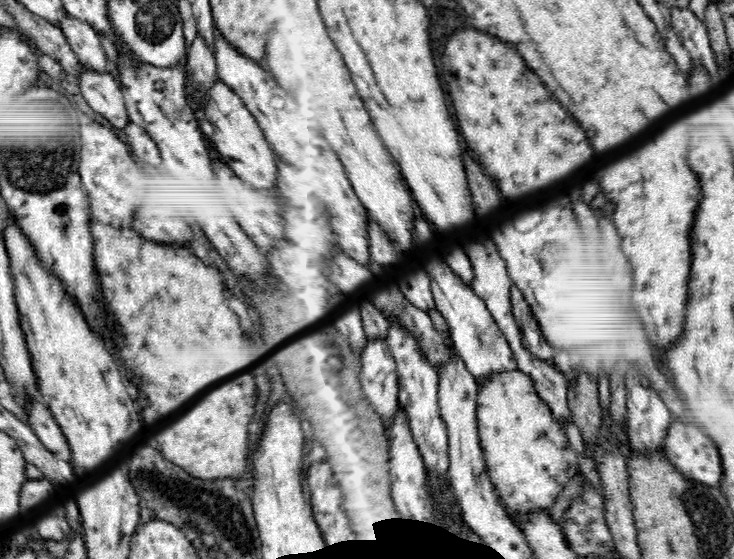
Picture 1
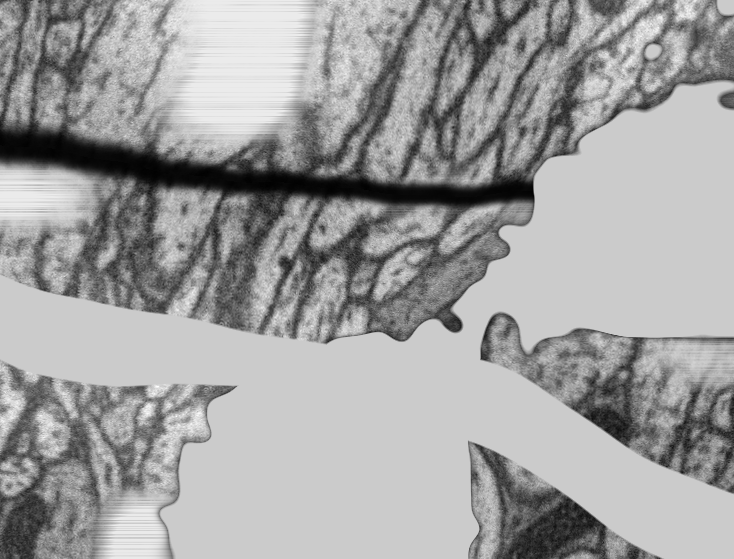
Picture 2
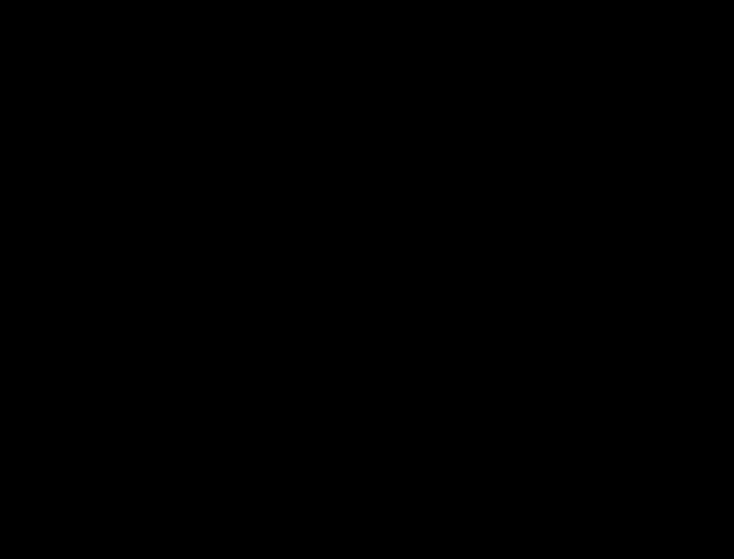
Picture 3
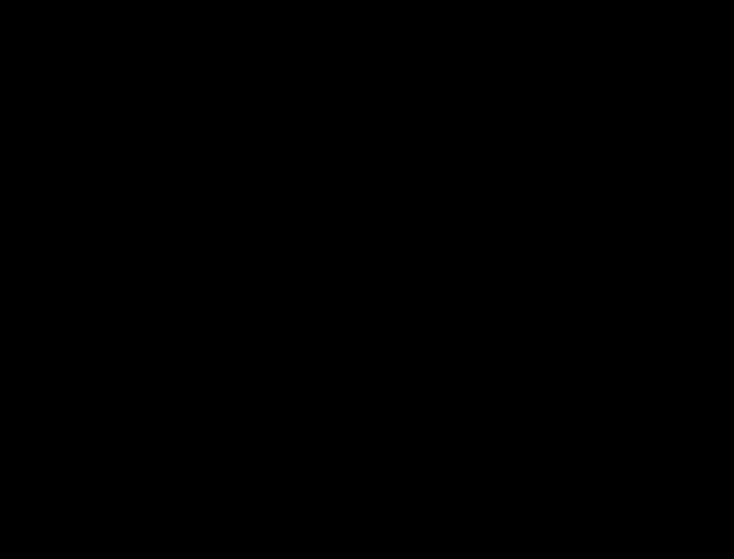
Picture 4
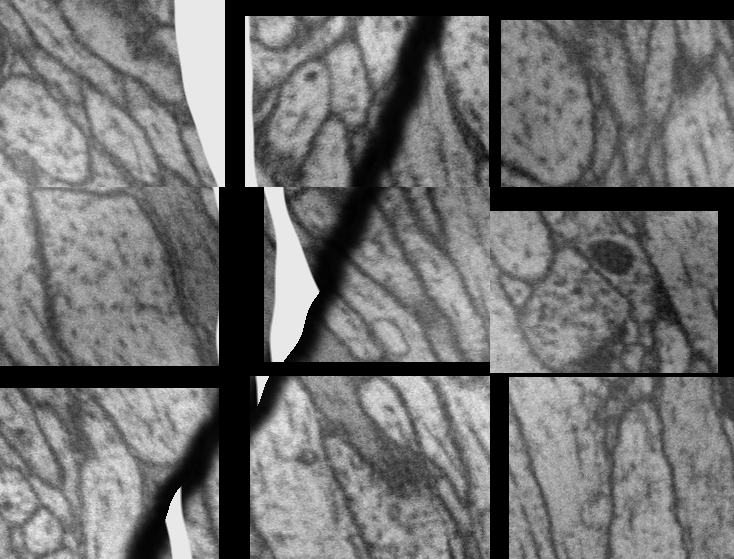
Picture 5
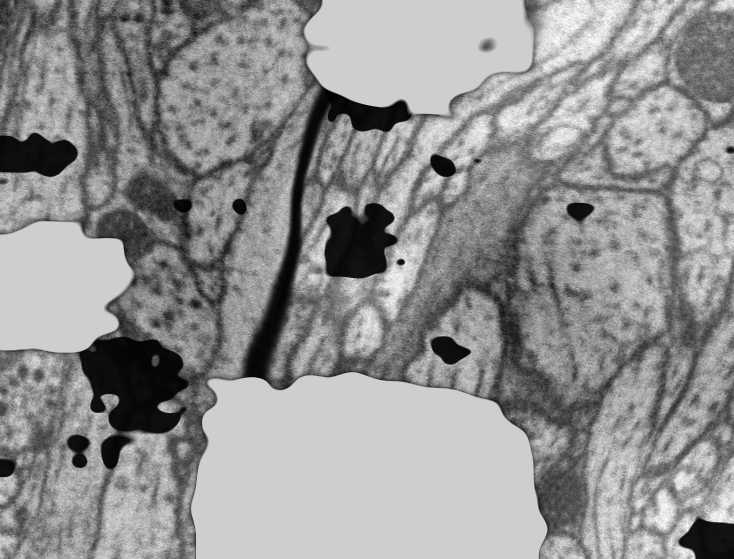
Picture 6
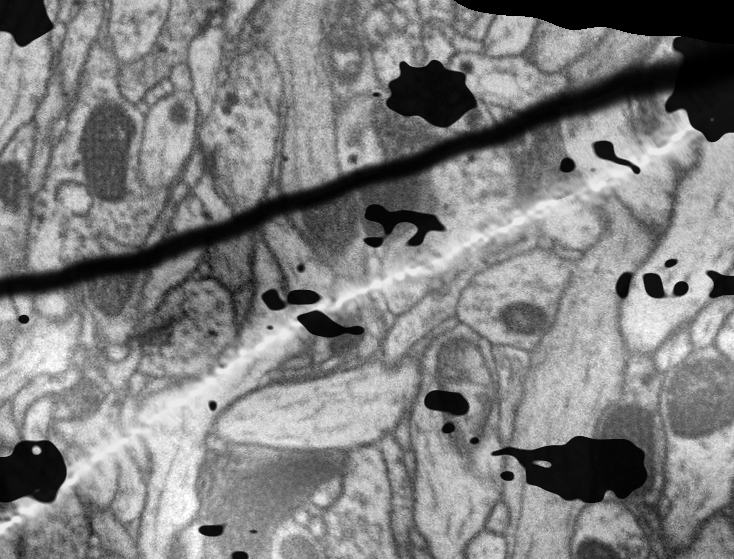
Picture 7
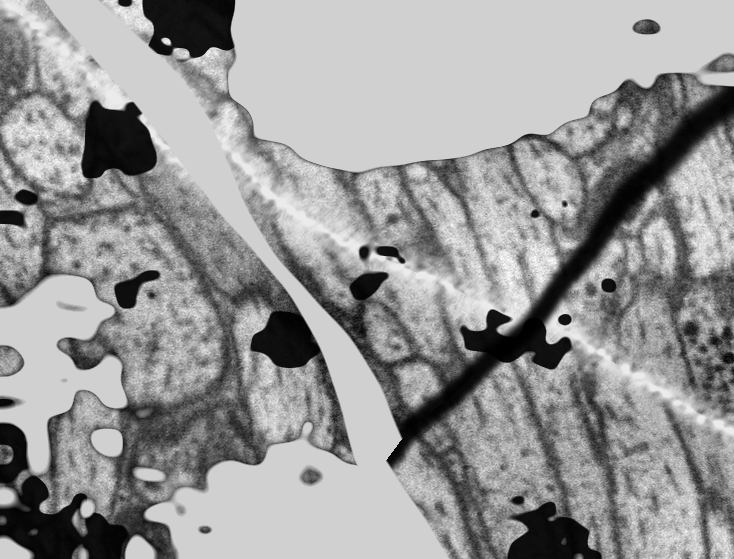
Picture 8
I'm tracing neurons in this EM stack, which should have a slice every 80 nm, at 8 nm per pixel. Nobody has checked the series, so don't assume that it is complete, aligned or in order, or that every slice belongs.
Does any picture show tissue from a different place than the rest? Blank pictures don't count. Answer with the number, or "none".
7

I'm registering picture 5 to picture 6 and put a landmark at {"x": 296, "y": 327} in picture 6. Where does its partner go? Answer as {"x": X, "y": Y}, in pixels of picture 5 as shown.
{"x": 403, "y": 297}

